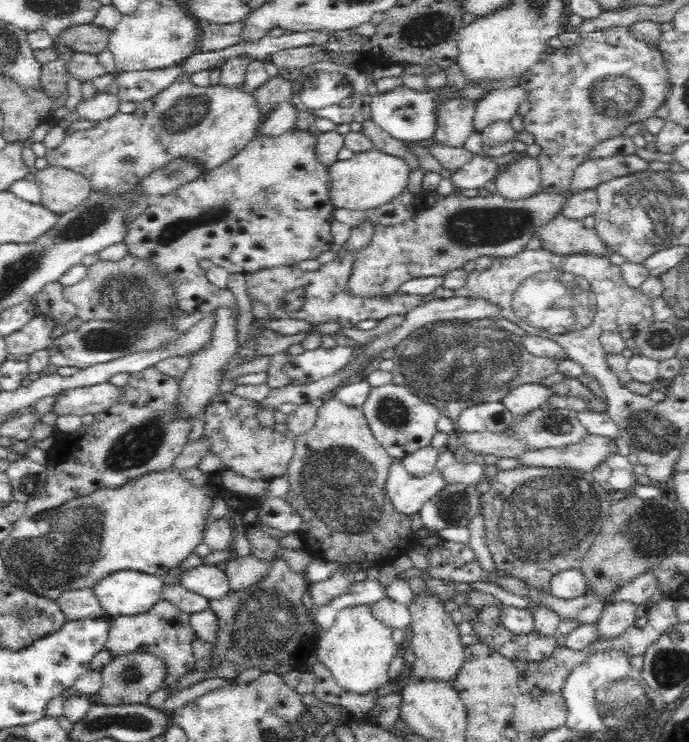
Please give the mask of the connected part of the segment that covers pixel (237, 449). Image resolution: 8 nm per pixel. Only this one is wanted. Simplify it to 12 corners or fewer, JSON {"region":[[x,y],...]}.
{"region":[[215,395],[205,414],[230,470],[285,476],[295,441],[260,428],[257,403]]}

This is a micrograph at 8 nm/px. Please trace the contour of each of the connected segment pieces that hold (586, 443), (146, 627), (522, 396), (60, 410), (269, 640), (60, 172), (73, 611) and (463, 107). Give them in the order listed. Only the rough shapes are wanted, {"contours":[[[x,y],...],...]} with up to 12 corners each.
{"contours":[[[587,434],[580,444],[524,452],[526,467],[592,473],[616,439]],[[161,599],[110,622],[113,656],[146,652],[165,664],[159,686],[195,670],[190,613]],[[514,387],[500,399],[513,415],[540,408],[550,398],[549,387]],[[108,381],[56,396],[54,416],[98,414],[119,397]],[[275,557],[249,589],[210,599],[239,672],[306,669],[306,574]],[[49,165],[35,175],[41,204],[56,214],[91,193],[88,178]],[[91,589],[55,601],[68,622],[106,615]],[[457,97],[439,109],[433,141],[462,148],[475,102]]]}

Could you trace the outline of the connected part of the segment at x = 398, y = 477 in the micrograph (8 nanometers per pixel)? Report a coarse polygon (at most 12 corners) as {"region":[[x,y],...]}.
{"region":[[400,461],[385,487],[399,514],[416,516],[447,483],[436,468],[410,476]]}

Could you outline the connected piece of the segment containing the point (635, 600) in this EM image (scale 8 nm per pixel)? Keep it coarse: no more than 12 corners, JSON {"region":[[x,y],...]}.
{"region":[[646,572],[622,586],[605,606],[629,602],[644,611],[657,591]]}

